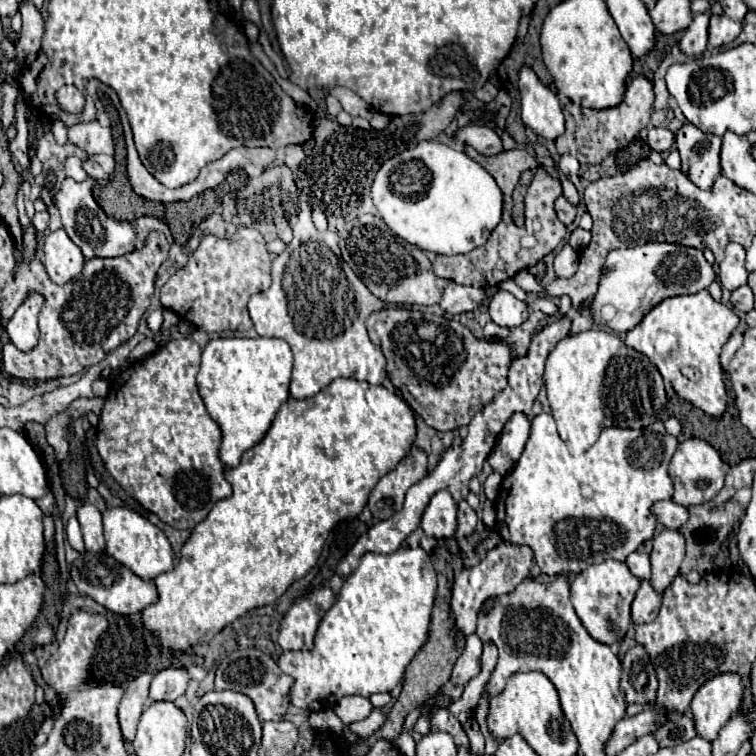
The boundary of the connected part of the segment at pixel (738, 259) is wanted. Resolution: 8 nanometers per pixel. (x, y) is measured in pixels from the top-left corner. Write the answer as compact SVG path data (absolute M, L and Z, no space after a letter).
M730 243L726 247L726 259L720 265L720 283L724 289L734 291L748 281L748 271L744 267L744 247L738 243Z

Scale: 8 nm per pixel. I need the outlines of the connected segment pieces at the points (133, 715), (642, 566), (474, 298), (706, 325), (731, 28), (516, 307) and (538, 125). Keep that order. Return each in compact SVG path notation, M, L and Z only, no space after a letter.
M142 673L136 679L132 679L126 685L126 693L118 705L118 719L120 719L122 735L126 737L128 743L134 739L138 719L144 711L144 705L148 703L148 689L150 689L152 679L154 679L154 673Z
M642 551L630 553L628 559L626 559L626 565L628 565L630 573L632 573L634 577L638 577L640 581L650 579L650 559L648 559L646 553L642 553Z
M448 283L448 287L444 289L440 307L450 315L466 313L466 311L474 311L482 303L484 297L486 297L484 289L464 287L464 285L458 285L458 283Z
M704 289L694 295L664 299L640 325L626 333L624 343L646 355L658 367L664 381L670 381L678 397L712 417L720 417L726 411L728 399L724 371L720 367L720 351L738 327L738 321L738 315L730 307L714 301Z
M712 15L710 17L710 37L708 37L708 43L710 47L722 47L722 45L728 45L732 43L742 31L742 23L740 21L734 21L726 15Z
M498 291L490 301L490 317L496 325L512 329L528 319L528 305L508 291Z
M530 67L520 71L522 121L546 141L556 141L564 133L564 115L558 97L538 81Z

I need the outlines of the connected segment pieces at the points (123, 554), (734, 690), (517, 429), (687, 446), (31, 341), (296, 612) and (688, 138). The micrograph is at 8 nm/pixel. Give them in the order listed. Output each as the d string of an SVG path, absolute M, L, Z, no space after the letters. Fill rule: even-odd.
M114 507L104 511L104 537L106 537L106 553L112 555L118 563L126 565L130 571L134 571L144 581L152 581L162 573L168 573L174 569L174 551L170 547L170 541L148 519L138 515L132 509L126 507Z
M720 673L708 679L694 695L690 709L700 737L714 741L718 729L738 711L742 703L742 679L738 673Z
M512 413L498 437L498 443L494 445L494 449L488 455L488 463L492 465L494 471L498 471L500 475L508 475L514 469L514 465L528 441L528 433L530 433L528 415Z
M686 439L678 445L672 461L670 461L670 467L668 467L668 473L674 481L674 501L678 501L680 505L700 505L700 503L706 503L710 499L716 497L716 493L722 489L724 485L724 477L726 477L726 465L722 461L722 457L718 455L718 451L702 441L702 439Z
M30 291L24 303L16 309L16 313L6 323L6 331L10 341L20 351L30 351L38 343L38 313L42 309L44 297L36 291Z
M326 586L318 587L314 595L304 597L302 601L294 603L288 613L284 615L280 627L280 647L282 649L312 649L314 635L318 629L320 619L324 613L334 605L334 593Z
M684 123L676 133L676 149L680 151L680 171L700 189L708 191L720 175L720 137L700 131L692 123Z

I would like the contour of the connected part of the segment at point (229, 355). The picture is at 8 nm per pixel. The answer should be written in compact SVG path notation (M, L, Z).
M212 339L204 347L202 365L198 371L198 391L206 403L208 413L222 429L222 445L220 445L220 459L226 467L240 465L242 453L254 447L270 429L278 409L282 403L288 401L288 385L292 375L292 351L284 339Z

